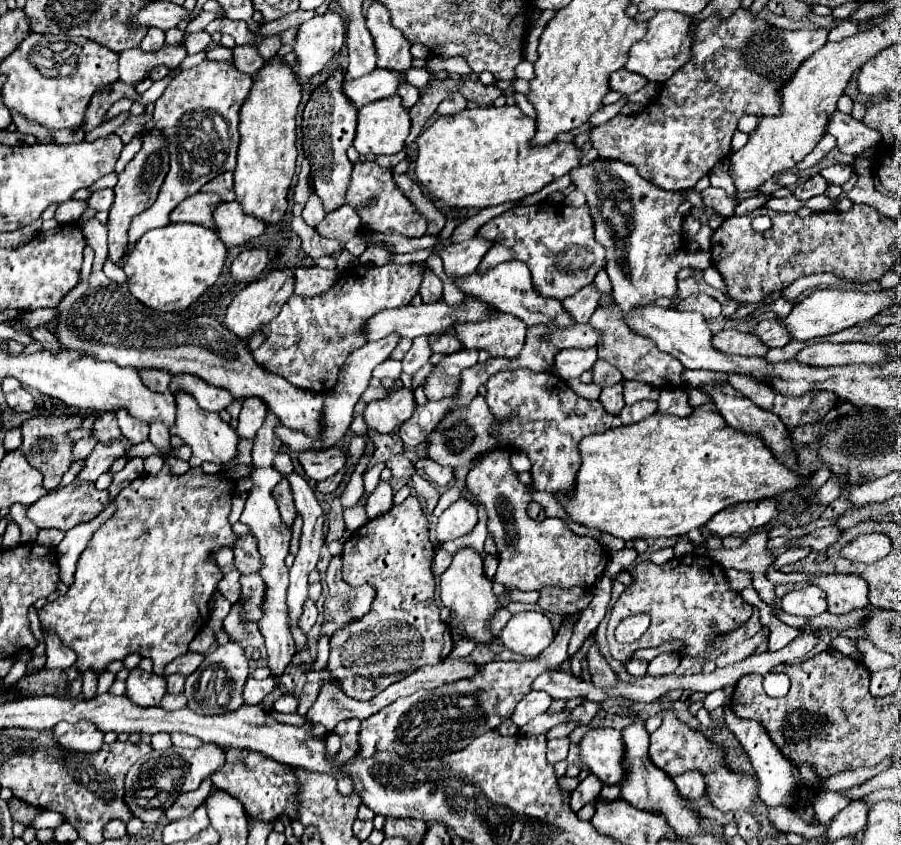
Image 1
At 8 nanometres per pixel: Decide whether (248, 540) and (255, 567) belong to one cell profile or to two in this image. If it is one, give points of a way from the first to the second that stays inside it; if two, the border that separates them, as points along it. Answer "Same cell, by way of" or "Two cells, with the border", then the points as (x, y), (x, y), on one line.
Same cell, by way of (256, 561)

